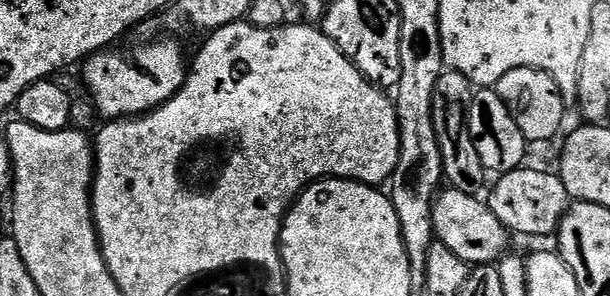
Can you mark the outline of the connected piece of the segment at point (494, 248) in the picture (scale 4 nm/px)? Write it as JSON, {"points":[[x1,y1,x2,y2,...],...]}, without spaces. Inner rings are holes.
{"points":[[453,188,443,189,434,203,434,237,452,248,460,260,471,264,497,263,511,249,509,246,512,241,510,231,500,224,500,220,496,220,481,197]]}

